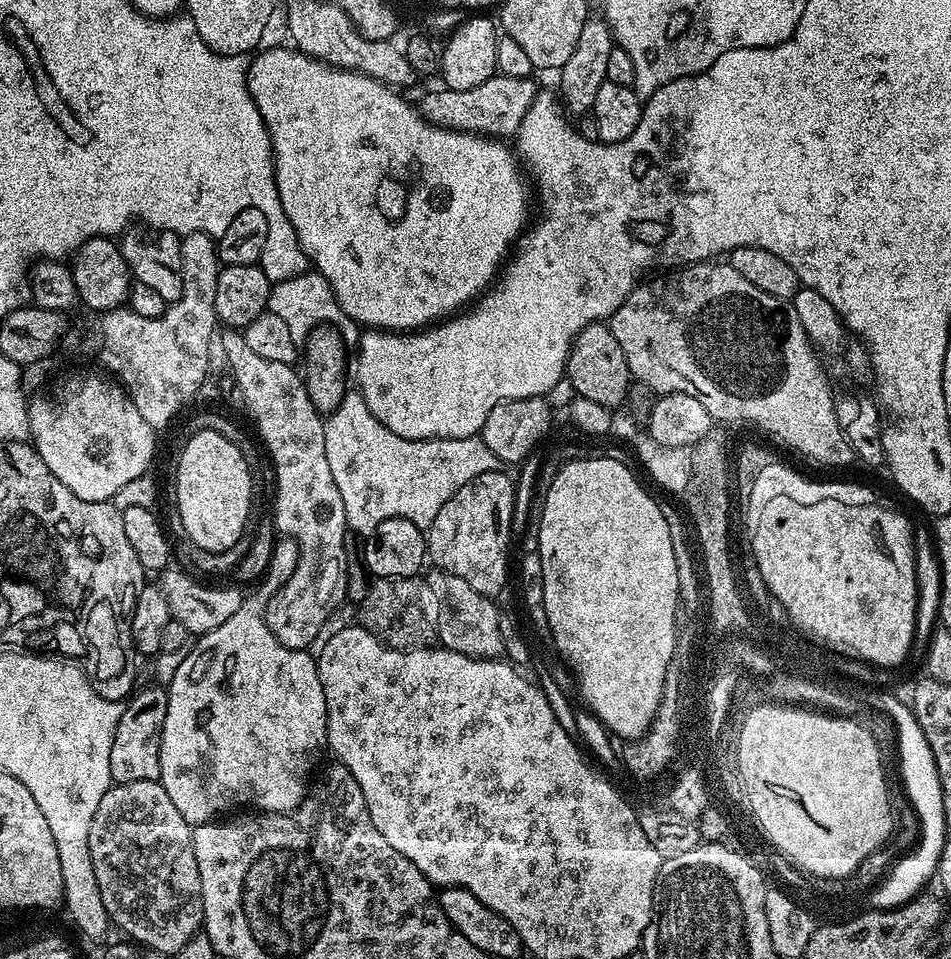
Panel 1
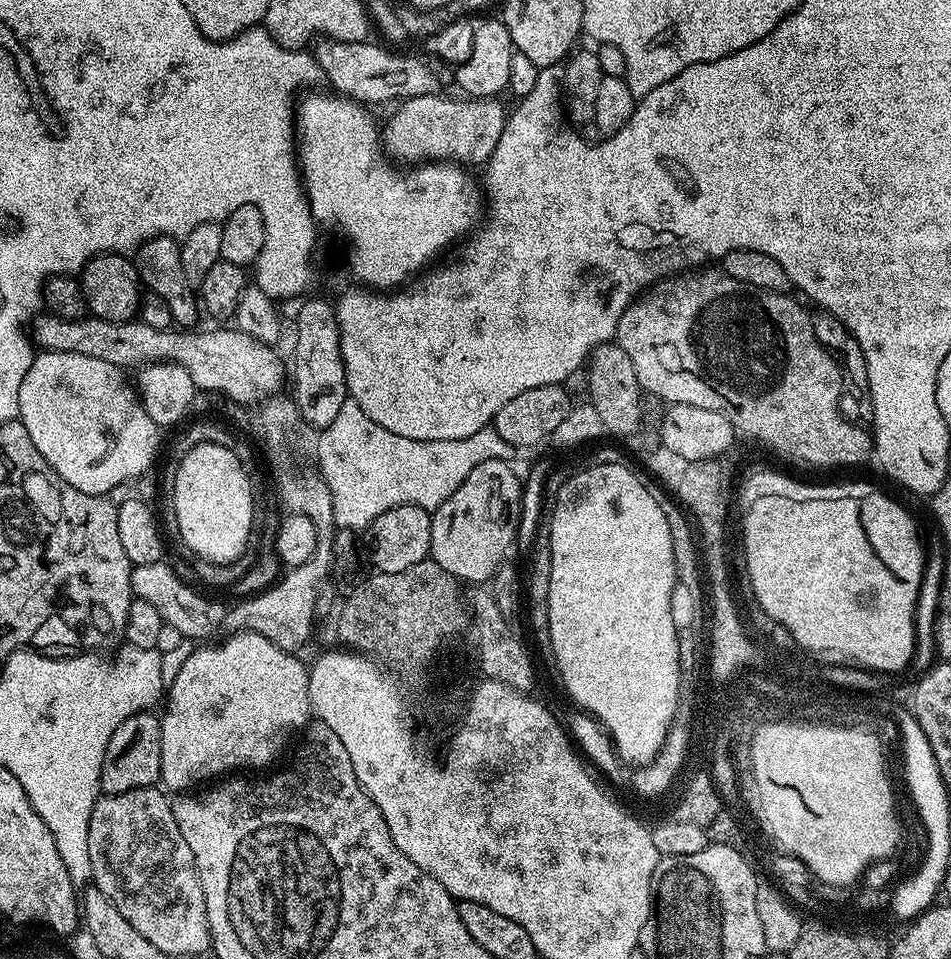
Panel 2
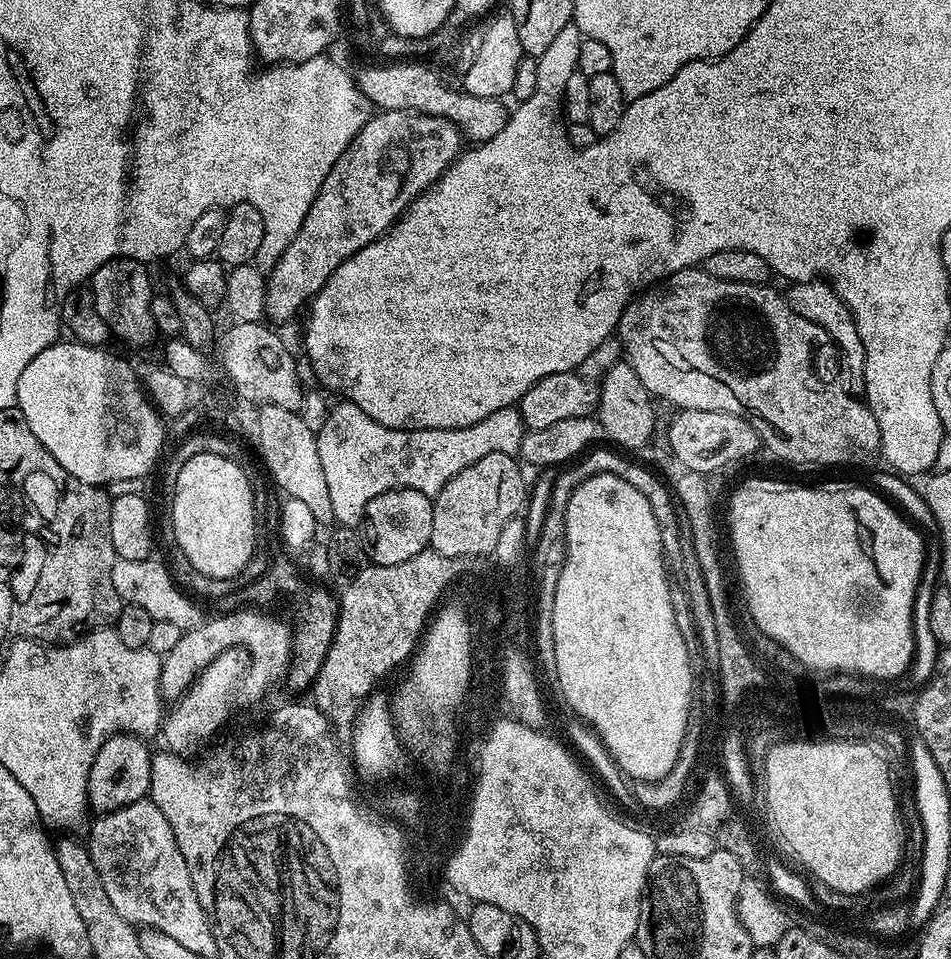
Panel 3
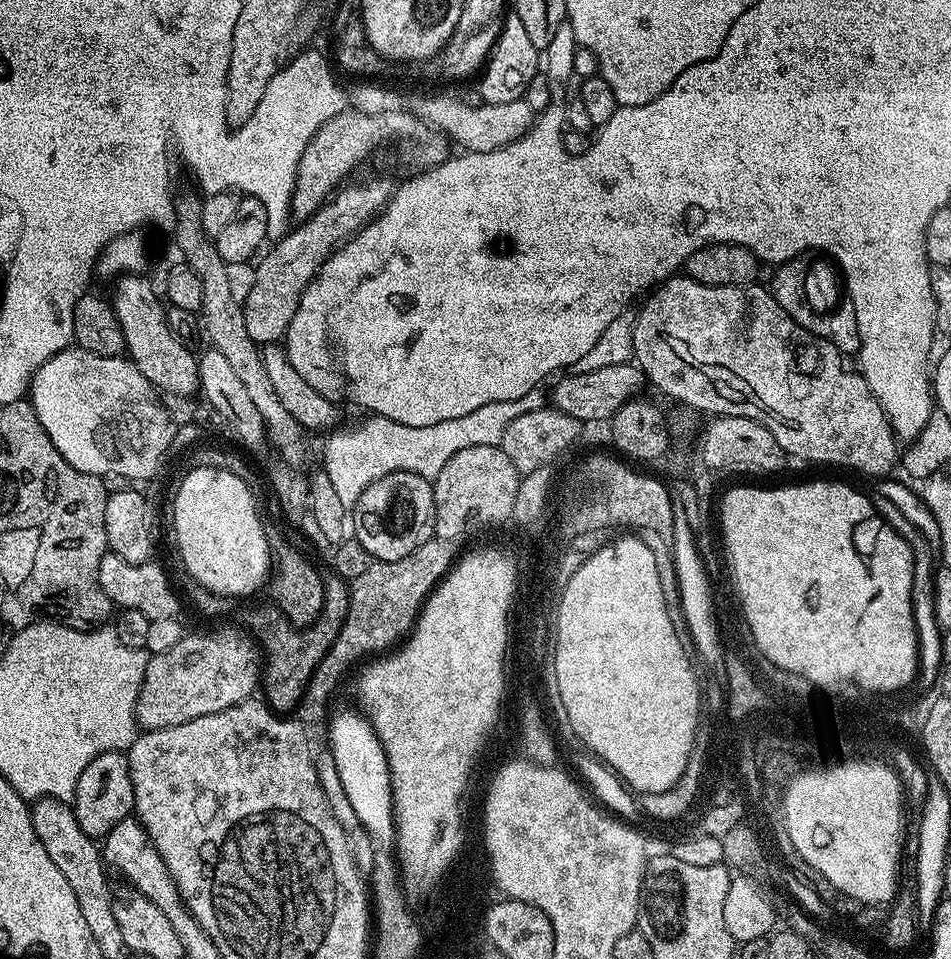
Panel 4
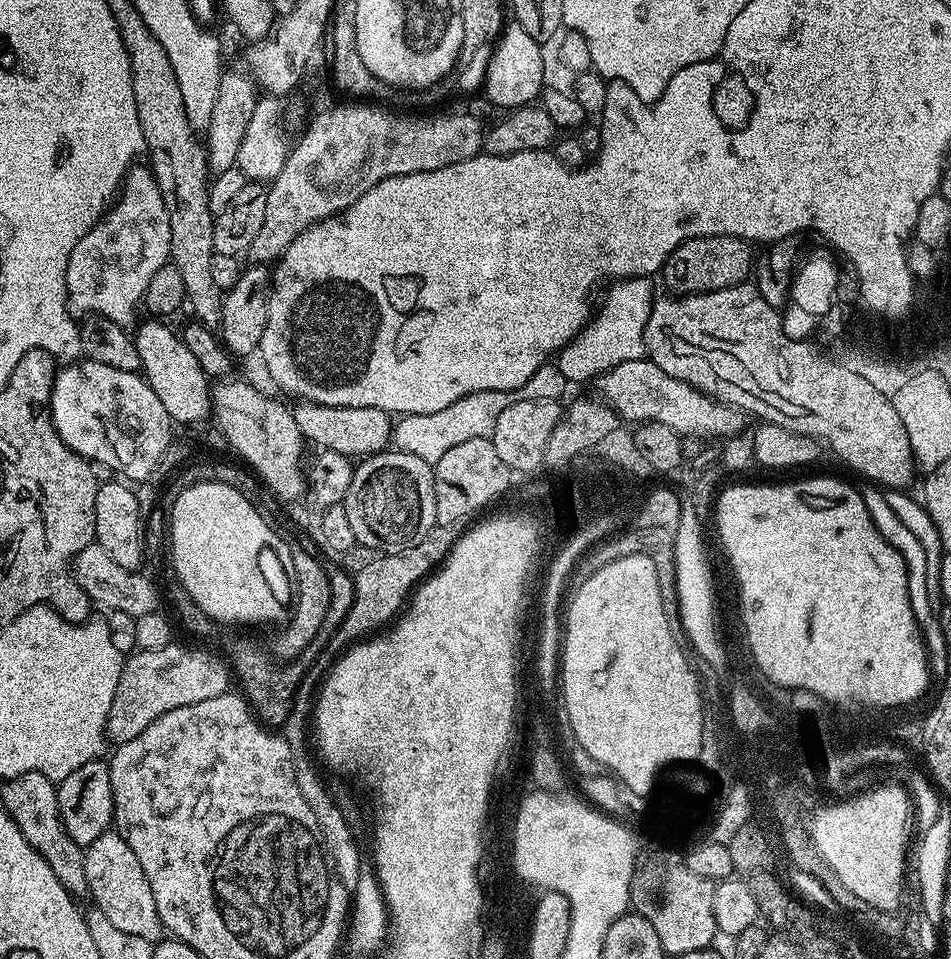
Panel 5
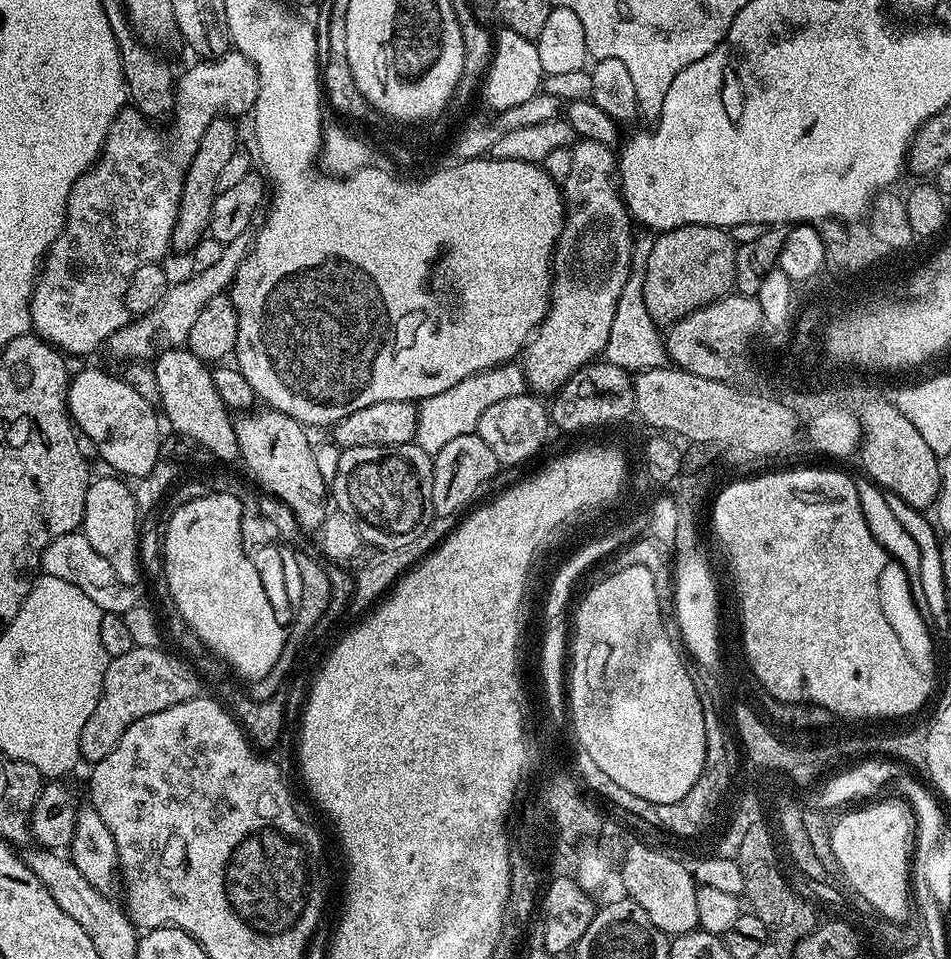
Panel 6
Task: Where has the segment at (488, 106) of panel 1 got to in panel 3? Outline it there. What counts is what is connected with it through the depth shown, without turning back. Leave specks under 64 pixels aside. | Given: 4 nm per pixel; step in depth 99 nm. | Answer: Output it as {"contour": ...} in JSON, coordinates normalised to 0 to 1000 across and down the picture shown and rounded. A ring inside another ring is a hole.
{"contour":[[[410,115],[409,117],[396,116],[385,127],[385,131],[381,131],[381,136],[370,145],[368,152],[355,165],[355,169],[351,169],[351,173],[347,177],[347,181],[343,181],[343,186],[339,190],[335,202],[330,206],[330,211],[326,215],[326,219],[322,223],[322,231],[318,231],[318,240],[313,240],[313,244],[309,248],[309,252],[305,252],[305,257],[301,257],[301,261],[294,264],[294,271],[284,282],[281,289],[282,301],[280,302],[280,330],[283,335],[286,334],[307,334],[315,325],[315,320],[323,318],[329,313],[333,307],[341,301],[343,294],[347,290],[347,286],[351,286],[351,282],[355,282],[355,277],[360,277],[360,273],[364,273],[372,265],[376,265],[376,261],[381,261],[386,254],[393,251],[407,243],[408,239],[425,224],[427,218],[432,214],[438,204],[453,196],[458,191],[460,186],[479,168],[481,163],[486,157],[486,143],[484,135],[477,131],[477,127],[473,127],[469,123],[461,123],[460,121],[449,121],[443,117],[432,117],[431,115]]]}

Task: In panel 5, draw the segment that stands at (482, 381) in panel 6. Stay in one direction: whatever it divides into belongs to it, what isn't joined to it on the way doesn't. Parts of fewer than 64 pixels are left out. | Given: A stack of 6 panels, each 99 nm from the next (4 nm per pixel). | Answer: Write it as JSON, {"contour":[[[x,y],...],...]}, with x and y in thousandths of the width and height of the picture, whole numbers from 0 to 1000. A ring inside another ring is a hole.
{"contour":[[[585,377],[570,381],[562,391],[550,400],[545,408],[529,409],[528,407],[511,407],[503,411],[494,411],[490,415],[482,415],[482,419],[473,419],[469,428],[456,428],[456,432],[425,432],[414,442],[414,463],[427,473],[435,473],[448,483],[457,486],[461,478],[473,469],[473,465],[483,465],[486,461],[494,461],[494,457],[516,456],[519,440],[524,440],[524,432],[532,428],[540,419],[574,415],[575,417],[592,418],[593,408],[599,399],[591,390]]]}

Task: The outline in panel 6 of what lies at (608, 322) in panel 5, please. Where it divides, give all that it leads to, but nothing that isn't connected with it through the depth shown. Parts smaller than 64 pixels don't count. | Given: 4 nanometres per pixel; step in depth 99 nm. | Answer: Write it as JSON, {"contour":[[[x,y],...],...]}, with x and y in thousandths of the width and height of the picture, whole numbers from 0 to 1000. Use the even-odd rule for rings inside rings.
{"contour":[[[680,255],[668,258],[665,264],[665,279],[654,308],[647,320],[646,335],[641,340],[641,351],[635,362],[636,376],[661,388],[681,387],[697,384],[701,381],[701,362],[697,351],[692,348],[693,341],[683,332],[678,315],[679,271],[681,270]]]}

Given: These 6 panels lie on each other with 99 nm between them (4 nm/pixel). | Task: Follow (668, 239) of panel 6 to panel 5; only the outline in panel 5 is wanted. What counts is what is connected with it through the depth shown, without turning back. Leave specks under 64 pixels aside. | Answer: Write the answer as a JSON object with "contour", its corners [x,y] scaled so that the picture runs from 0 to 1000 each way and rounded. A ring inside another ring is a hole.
{"contour":[[[735,246],[717,252],[698,274],[696,289],[702,299],[699,301],[707,307],[727,307],[781,296],[793,284],[793,266],[790,261],[788,251],[779,250],[777,246]]]}

